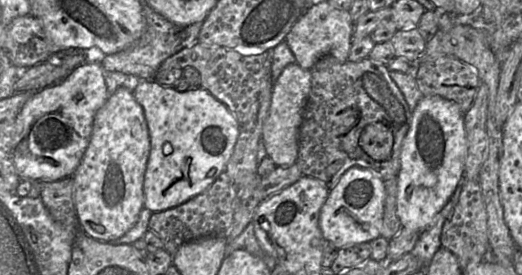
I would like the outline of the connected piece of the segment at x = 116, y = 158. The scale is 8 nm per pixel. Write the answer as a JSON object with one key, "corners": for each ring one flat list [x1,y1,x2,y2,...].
{"corners":[[118,88,98,110,89,145,74,173,74,205,80,228,102,242,115,242,138,221,144,208,144,176,150,137,133,91]]}

